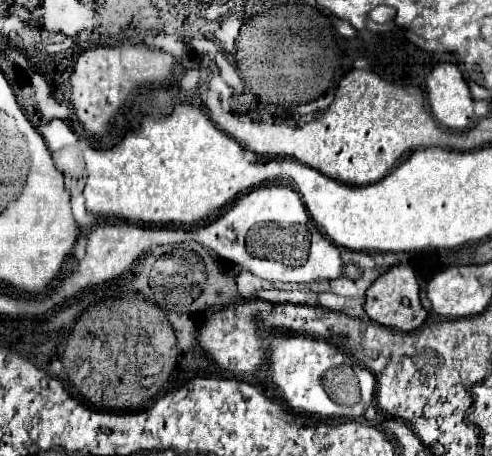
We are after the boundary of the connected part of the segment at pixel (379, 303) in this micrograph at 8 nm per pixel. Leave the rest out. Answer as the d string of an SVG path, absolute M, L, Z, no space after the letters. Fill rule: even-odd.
M398 264L398 266L392 266L388 272L380 274L374 280L374 284L366 290L364 310L366 310L370 320L374 320L374 322L378 322L382 326L402 330L402 332L410 332L410 330L416 330L418 326L422 326L428 312L420 304L420 286L418 286L418 280L416 280L416 274L414 274L412 266ZM402 298L410 300L408 306L402 304Z

